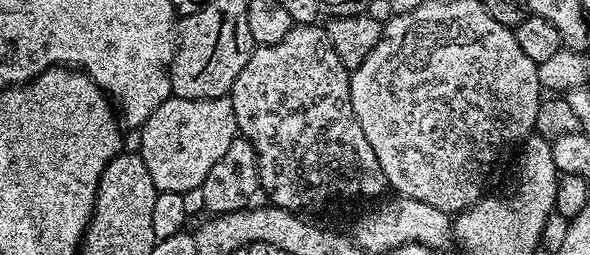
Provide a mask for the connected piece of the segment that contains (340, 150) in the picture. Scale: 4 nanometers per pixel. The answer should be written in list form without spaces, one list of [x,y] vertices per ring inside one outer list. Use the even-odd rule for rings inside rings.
[[[295,24],[276,44],[260,44],[251,53],[249,62],[245,62],[245,70],[237,74],[237,82],[233,82],[229,98],[233,102],[233,114],[237,118],[238,135],[251,143],[257,154],[259,167],[259,186],[264,196],[277,208],[286,208],[296,214],[319,212],[326,204],[339,204],[342,200],[371,200],[374,196],[382,197],[389,185],[381,170],[381,162],[377,162],[377,154],[373,154],[373,146],[369,146],[369,138],[365,138],[365,130],[361,130],[361,122],[357,122],[357,114],[353,114],[351,101],[351,72],[337,58],[333,46],[329,42],[326,31],[319,24]]]

